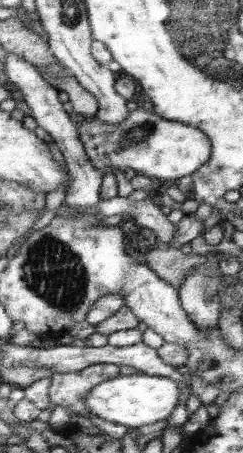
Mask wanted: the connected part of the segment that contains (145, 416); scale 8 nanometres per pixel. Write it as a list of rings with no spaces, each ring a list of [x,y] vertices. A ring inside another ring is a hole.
[[[138,372],[133,375],[117,375],[96,385],[85,396],[85,403],[92,415],[126,428],[152,425],[168,417],[180,403],[181,386],[169,377]]]

